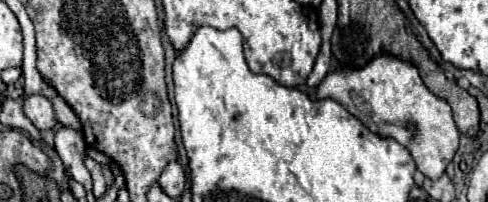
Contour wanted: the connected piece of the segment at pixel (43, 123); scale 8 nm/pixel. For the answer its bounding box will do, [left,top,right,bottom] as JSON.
[23,94,57,132]

